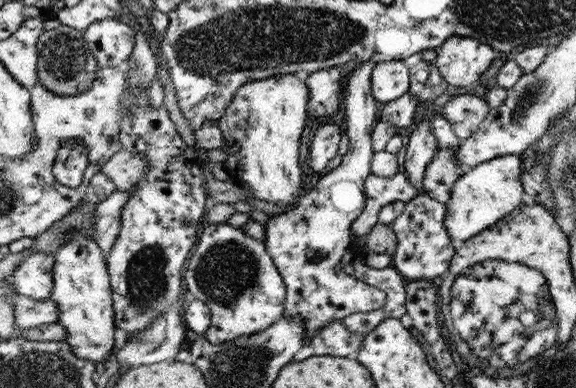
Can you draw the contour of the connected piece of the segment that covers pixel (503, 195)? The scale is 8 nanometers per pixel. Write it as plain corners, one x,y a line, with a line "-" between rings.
518,155
496,157
463,172
463,176
460,176
460,180
456,181
453,188
445,218
446,231
455,248
522,206
520,174
522,166

